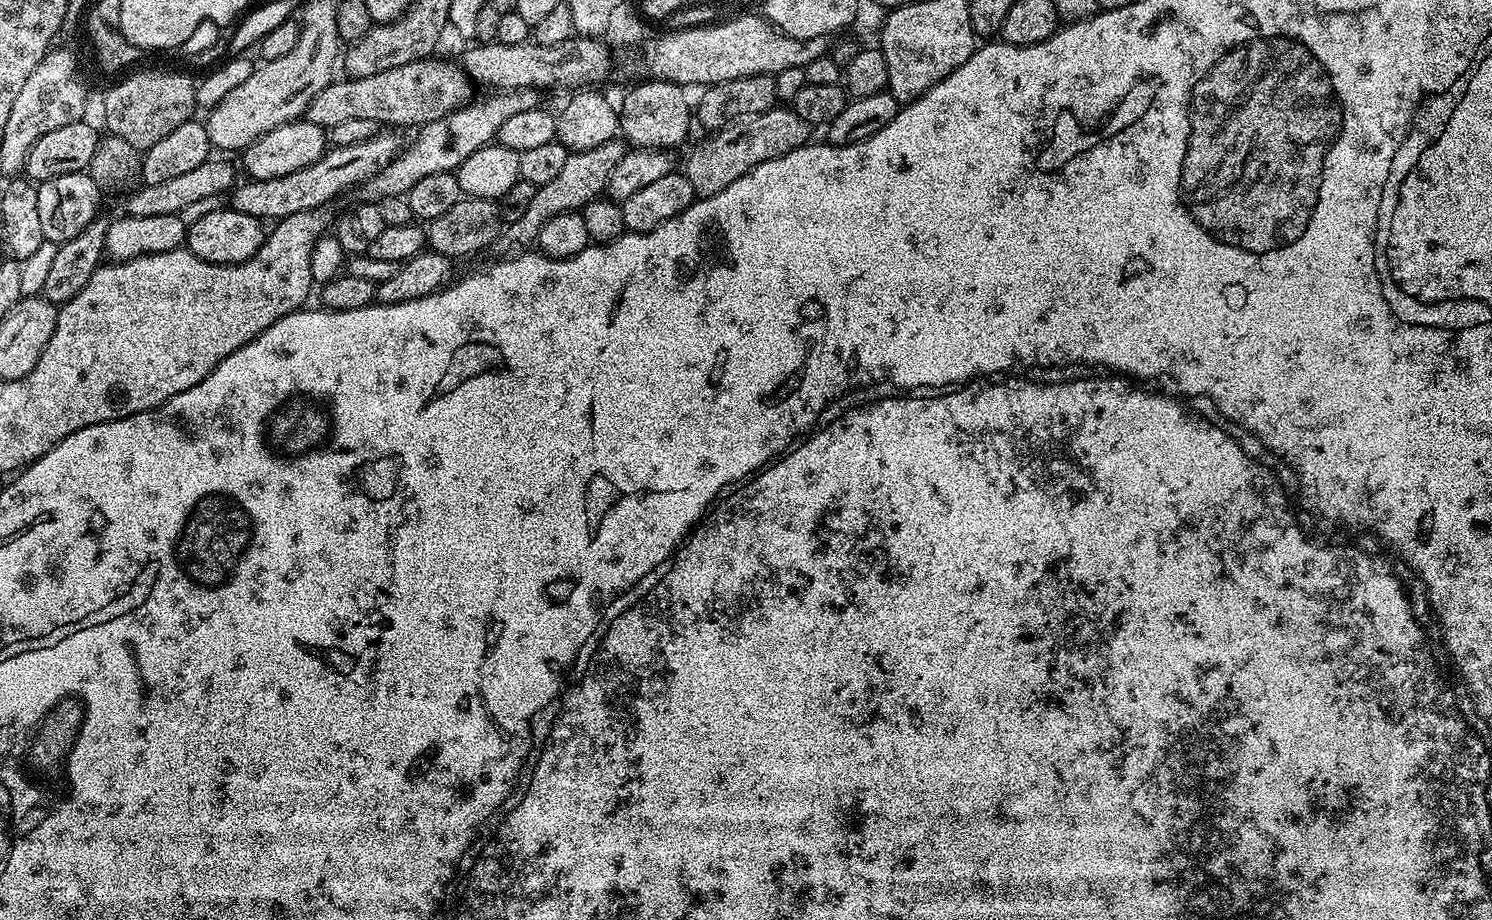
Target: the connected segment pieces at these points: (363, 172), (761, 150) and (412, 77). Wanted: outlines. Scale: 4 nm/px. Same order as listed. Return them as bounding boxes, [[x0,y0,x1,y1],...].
[[230,130,402,222],[682,106,813,197],[306,59,474,130]]

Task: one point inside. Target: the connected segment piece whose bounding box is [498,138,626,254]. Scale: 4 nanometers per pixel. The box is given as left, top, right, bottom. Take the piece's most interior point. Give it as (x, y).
(585, 176)

